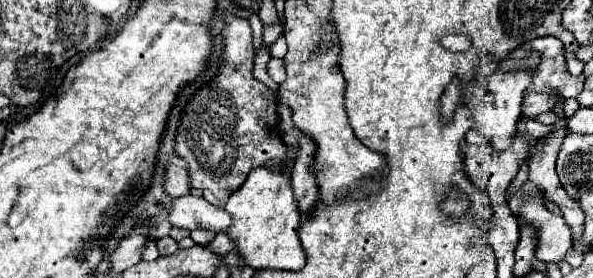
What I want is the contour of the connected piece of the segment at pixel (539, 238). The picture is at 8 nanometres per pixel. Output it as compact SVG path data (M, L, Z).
M526 200L520 208L520 214L516 216L518 224L528 224L536 232L536 260L542 262L560 262L564 260L572 236L570 228L566 226L562 216L556 216L548 212L542 204L542 200Z

